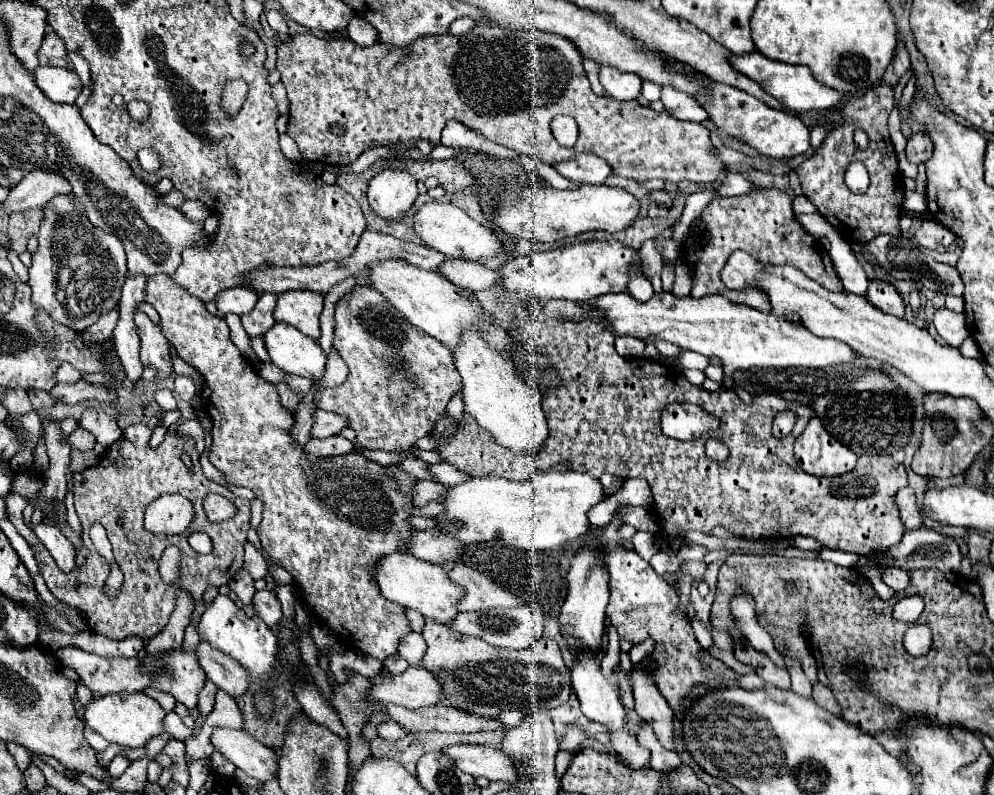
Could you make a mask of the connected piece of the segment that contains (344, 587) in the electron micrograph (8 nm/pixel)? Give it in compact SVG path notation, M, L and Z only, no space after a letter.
M155 274L149 278L147 302L159 312L159 326L165 338L175 346L179 358L195 366L203 376L201 394L205 410L213 422L209 462L219 468L231 484L249 488L255 492L255 498L263 502L263 520L257 534L267 556L293 576L293 584L303 602L311 606L309 610L313 610L337 634L337 638L341 638L341 642L381 662L397 654L399 640L411 632L409 618L405 616L403 606L397 606L379 594L373 570L375 562L383 556L405 552L405 538L415 530L409 518L413 510L411 494L417 480L397 466L381 466L367 460L359 450L333 458L315 458L313 454L305 454L305 448L295 444L291 436L295 412L281 404L275 384L259 378L251 364L241 356L223 318L209 314L205 304L187 294L187 290L181 290L169 274Z

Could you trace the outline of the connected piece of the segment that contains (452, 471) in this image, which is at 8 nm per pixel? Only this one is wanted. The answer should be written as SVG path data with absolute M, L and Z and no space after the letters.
M441 462L441 464L431 464L429 466L435 480L441 482L441 484L449 484L449 486L455 486L455 484L461 484L465 480L471 480L469 474L465 474L463 470L457 470L455 466L449 466L447 462Z

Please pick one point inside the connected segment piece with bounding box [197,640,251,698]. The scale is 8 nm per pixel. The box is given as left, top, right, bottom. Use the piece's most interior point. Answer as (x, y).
(225, 673)

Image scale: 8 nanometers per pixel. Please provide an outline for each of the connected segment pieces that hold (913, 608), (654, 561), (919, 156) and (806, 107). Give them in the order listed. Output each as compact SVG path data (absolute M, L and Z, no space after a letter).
M905 596L895 604L893 618L913 624L921 612L923 612L923 598L921 596Z
M662 552L655 554L649 561L652 568L662 576L666 573L676 572L683 562L675 556L669 556Z
M917 132L913 134L909 140L907 140L907 158L913 162L913 164L921 164L921 162L927 162L931 152L933 152L933 142L931 138L925 134L925 132Z
M747 54L747 56L733 56L731 64L743 72L745 76L753 78L755 82L759 82L773 98L777 98L779 102L783 102L789 110L795 112L809 112L809 110L829 110L833 106L839 104L841 100L841 92L823 86L821 82L813 80L813 72L809 70L809 66L793 66L793 64L783 64L783 62L773 62L769 58L765 58L763 54Z

